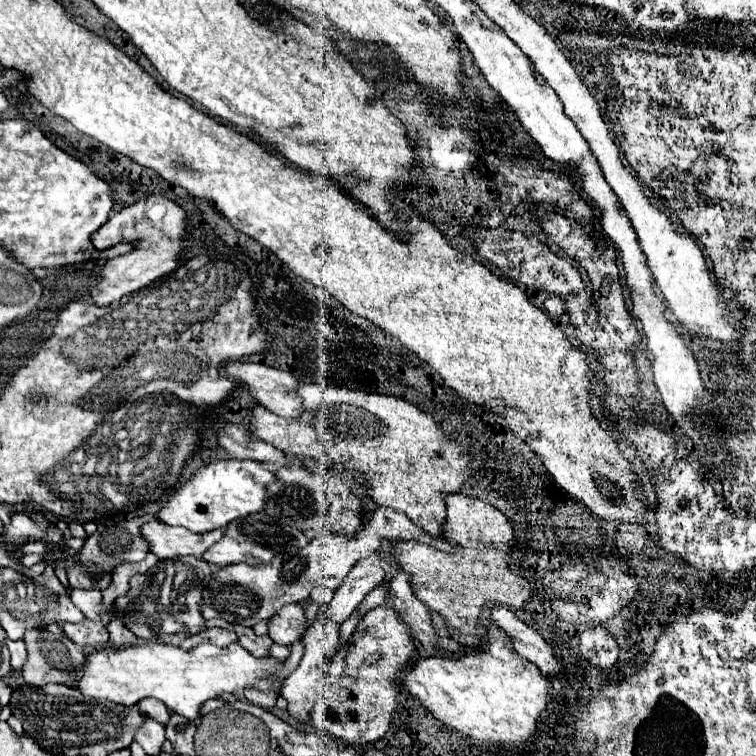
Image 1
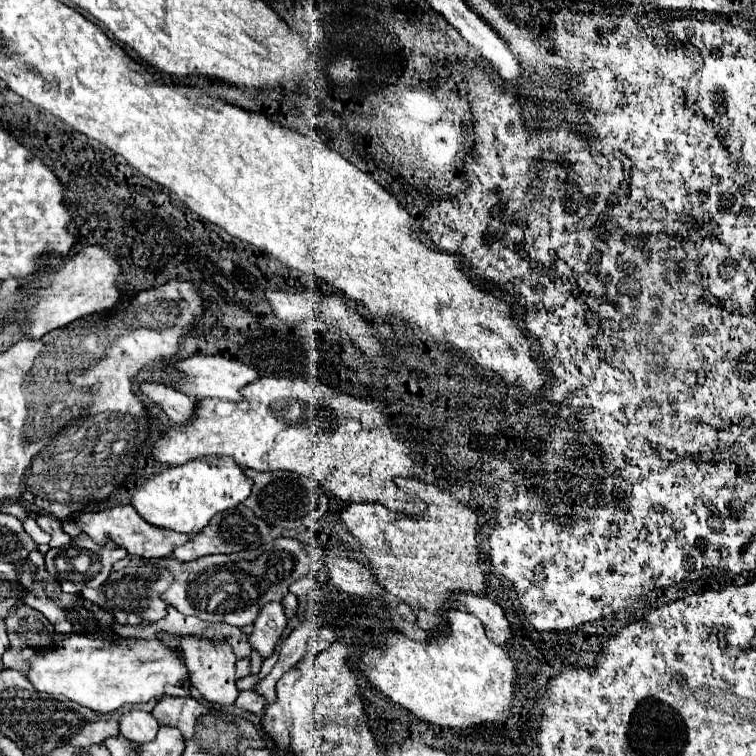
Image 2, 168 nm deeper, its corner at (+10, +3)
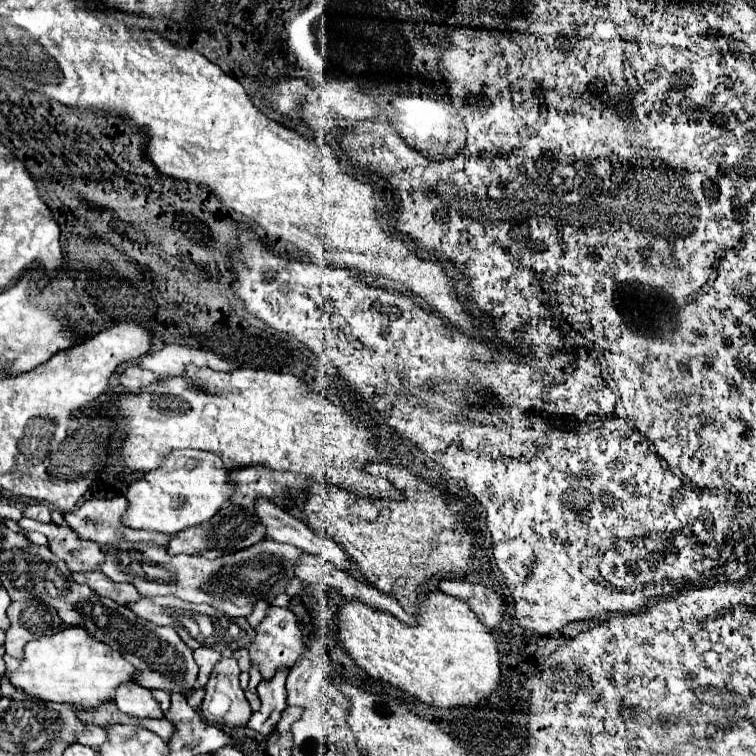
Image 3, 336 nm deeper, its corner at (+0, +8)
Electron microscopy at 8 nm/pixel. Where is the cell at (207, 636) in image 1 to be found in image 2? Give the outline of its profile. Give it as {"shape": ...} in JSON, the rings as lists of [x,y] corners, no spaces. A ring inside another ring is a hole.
{"shape":[[[184,637],[184,639],[180,639],[180,649],[184,655],[186,667],[190,671],[190,685],[200,691],[204,701],[220,703],[220,705],[234,705],[234,701],[238,697],[238,689],[234,685],[236,683],[236,677],[234,677],[236,657],[234,657],[230,645],[218,645],[218,643],[206,641],[206,639]]]}

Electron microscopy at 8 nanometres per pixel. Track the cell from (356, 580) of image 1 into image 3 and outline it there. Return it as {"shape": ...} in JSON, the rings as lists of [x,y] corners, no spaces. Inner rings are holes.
{"shape":[[[282,668],[280,672],[274,674],[274,678],[262,680],[258,684],[258,696],[262,700],[262,708],[258,712],[252,712],[248,726],[264,736],[268,736],[274,730],[284,708],[288,706],[286,704],[286,688],[284,688],[286,674],[288,674],[288,670]]]}

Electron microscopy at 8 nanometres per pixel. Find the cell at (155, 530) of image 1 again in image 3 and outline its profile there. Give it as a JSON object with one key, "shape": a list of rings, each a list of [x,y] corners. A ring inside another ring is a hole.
{"shape":[[[124,496],[116,498],[100,498],[100,500],[86,500],[82,506],[74,508],[72,512],[64,514],[68,526],[80,534],[80,538],[96,542],[100,546],[116,546],[120,542],[148,542],[148,544],[158,544],[166,546],[170,540],[170,534],[160,534],[160,532],[146,532],[146,530],[134,530],[122,524],[122,516],[128,510],[128,502]]]}

